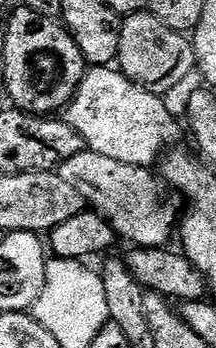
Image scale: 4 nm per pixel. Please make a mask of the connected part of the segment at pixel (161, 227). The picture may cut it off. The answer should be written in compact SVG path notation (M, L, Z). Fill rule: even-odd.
M84 148L77 156L69 156L69 160L59 163L57 172L61 180L77 188L84 203L100 214L122 241L124 238L131 242L127 244L132 247L167 246L176 233L177 214L175 218L174 208L159 191L160 179L148 167L121 164L121 160L109 160L109 156Z

